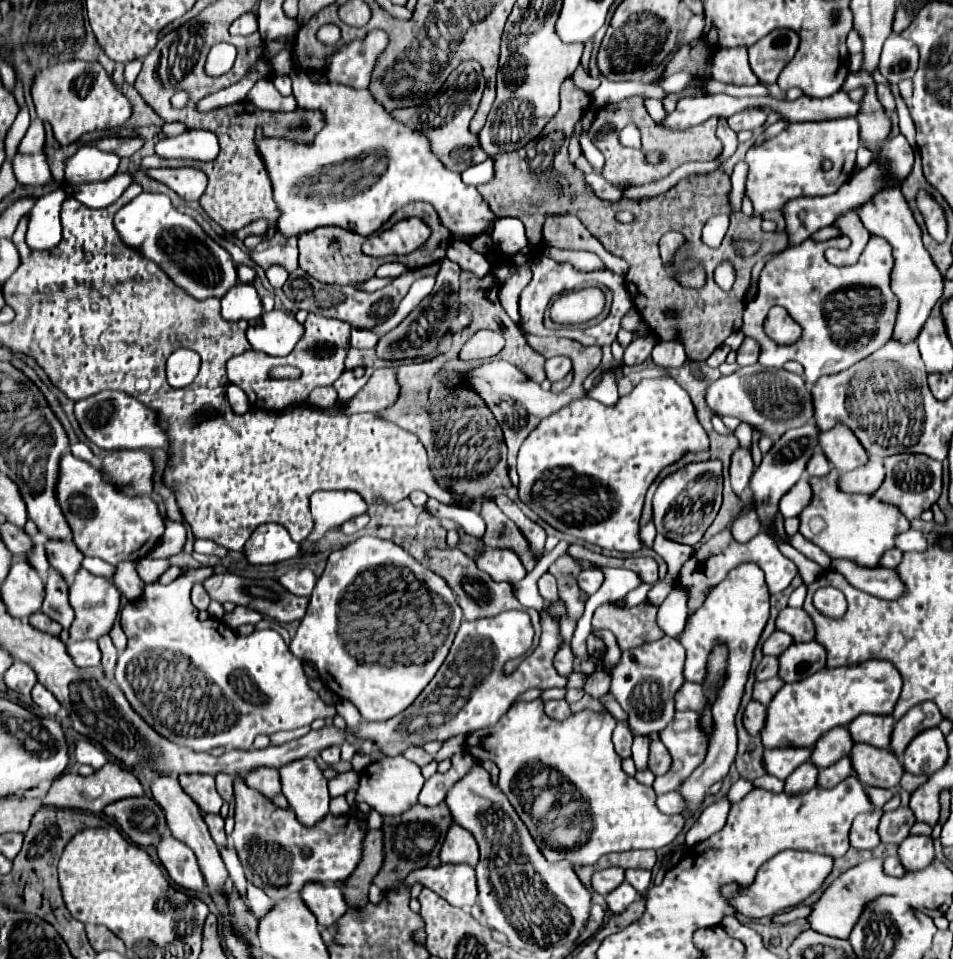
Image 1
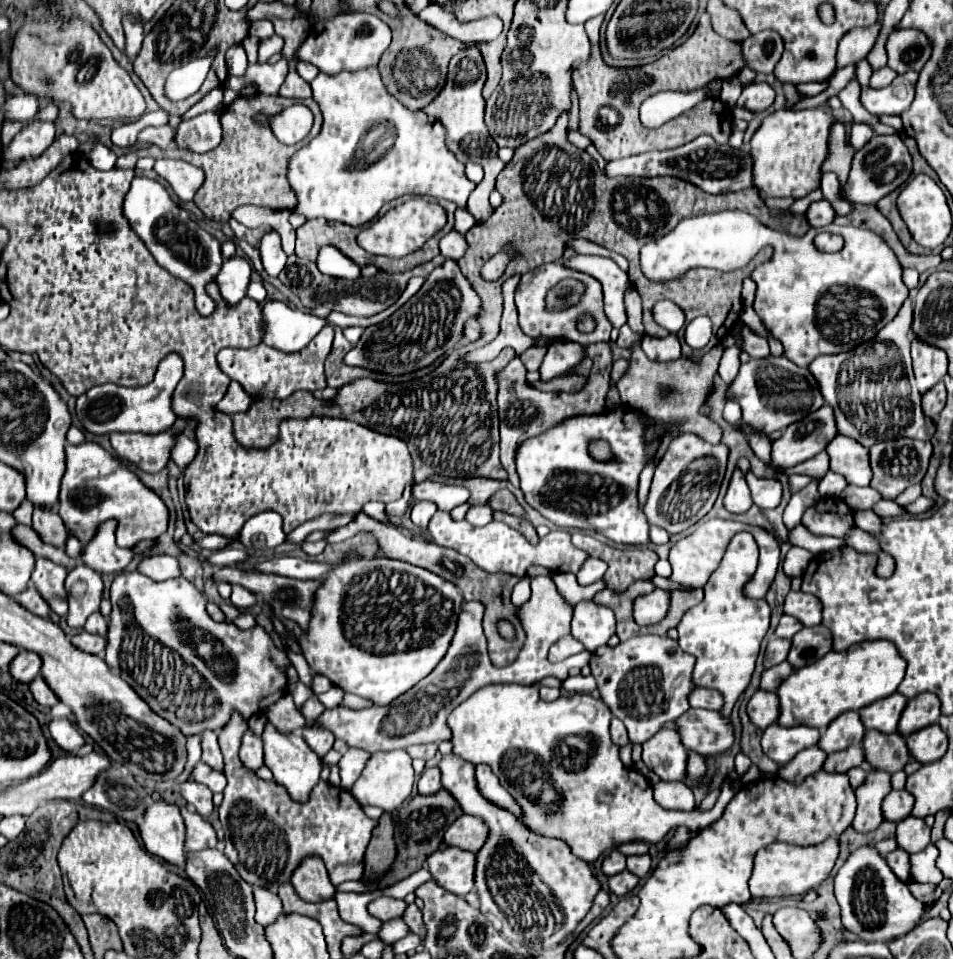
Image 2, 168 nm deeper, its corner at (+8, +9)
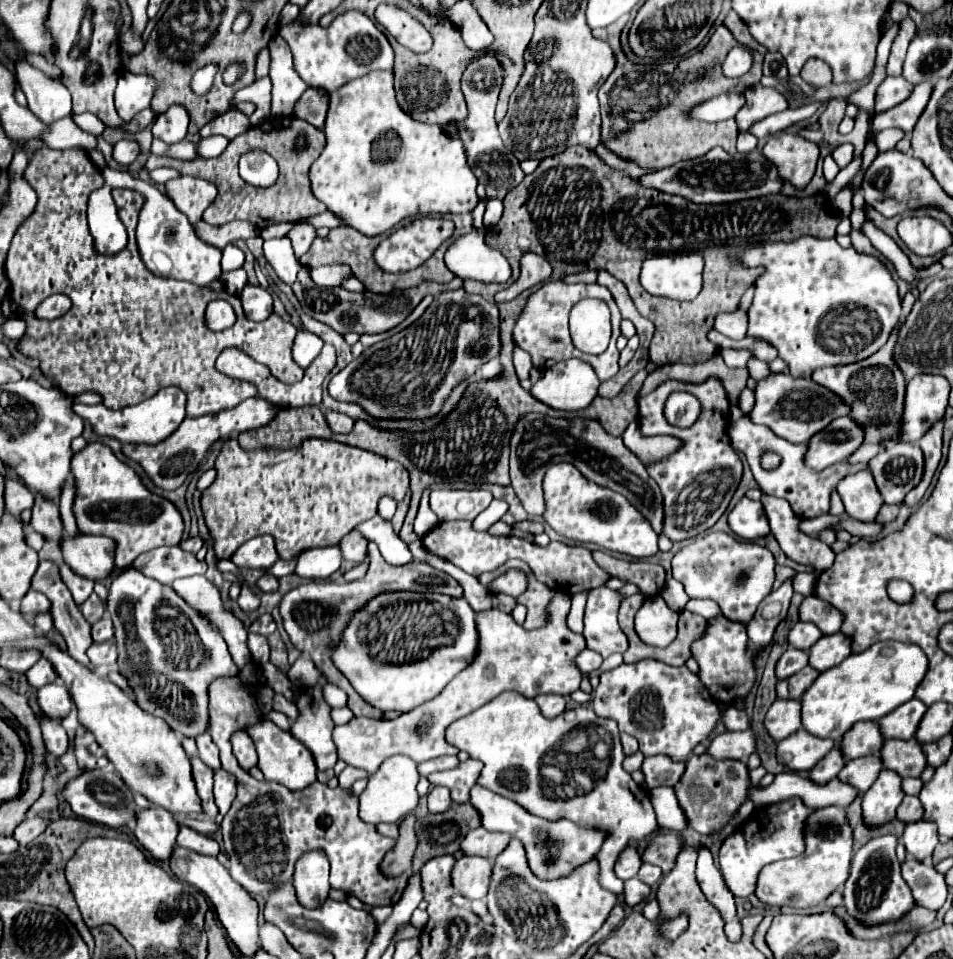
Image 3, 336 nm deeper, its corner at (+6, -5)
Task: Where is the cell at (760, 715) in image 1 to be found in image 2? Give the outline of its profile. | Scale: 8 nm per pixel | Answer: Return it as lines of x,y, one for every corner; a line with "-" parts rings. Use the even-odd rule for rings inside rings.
756,691
746,705
746,713
756,727
766,729
778,717
778,697
776,697
776,693

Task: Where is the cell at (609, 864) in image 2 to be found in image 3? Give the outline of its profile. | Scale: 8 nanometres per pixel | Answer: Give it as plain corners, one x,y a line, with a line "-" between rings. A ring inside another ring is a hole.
628,845
622,853
620,853
620,857
618,857
618,861
616,861
616,877
620,877
622,881
626,881
626,879
632,879
636,873
638,873
638,869
640,869
640,865
642,865
642,861
640,861
640,851
634,847
634,845

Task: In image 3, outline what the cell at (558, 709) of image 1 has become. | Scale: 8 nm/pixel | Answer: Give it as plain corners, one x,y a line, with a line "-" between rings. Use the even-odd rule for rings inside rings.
538,695
534,701
538,703
542,715
550,717
550,719
560,715
566,709
566,699
560,695

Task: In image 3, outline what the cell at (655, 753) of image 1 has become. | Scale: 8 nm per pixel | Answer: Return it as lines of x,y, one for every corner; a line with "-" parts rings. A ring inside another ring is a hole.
654,755
646,757
642,763
642,773
646,777
646,785
650,789
660,787
660,785
670,785
674,787
680,775
684,773
684,763
674,763
666,755

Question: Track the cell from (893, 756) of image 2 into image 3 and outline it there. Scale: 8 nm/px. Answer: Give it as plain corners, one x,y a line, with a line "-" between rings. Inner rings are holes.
886,739
882,747
882,763
900,777
920,777
926,767
922,745
916,739

